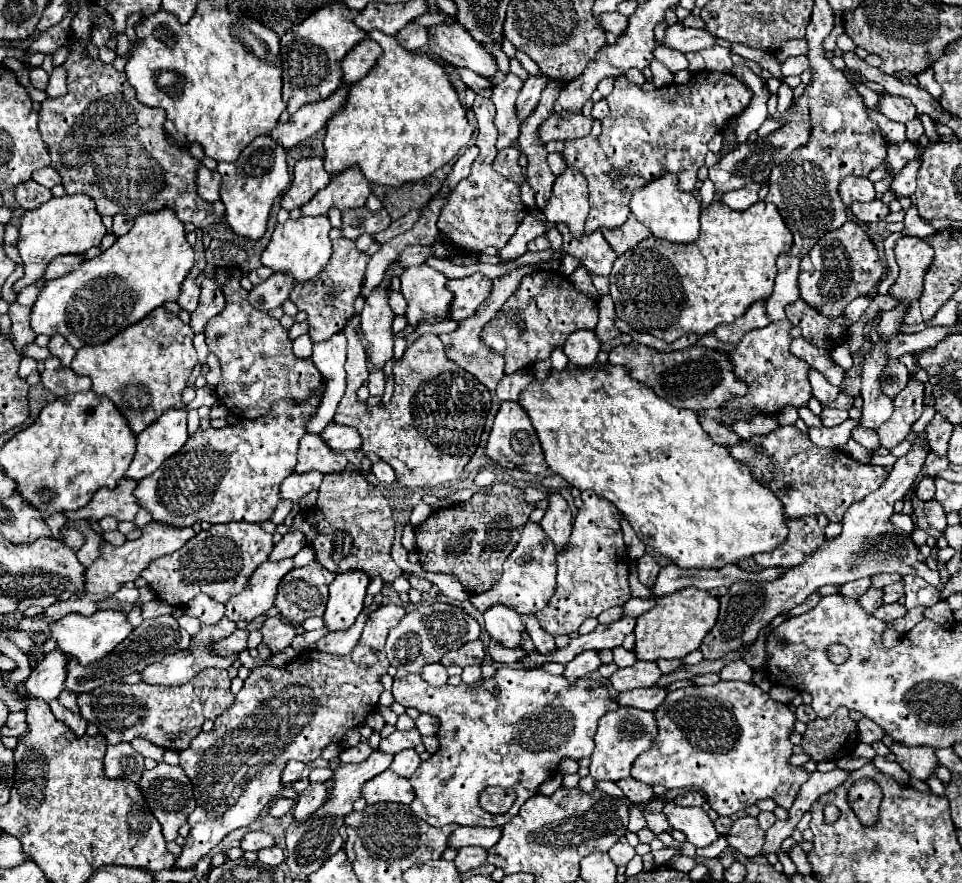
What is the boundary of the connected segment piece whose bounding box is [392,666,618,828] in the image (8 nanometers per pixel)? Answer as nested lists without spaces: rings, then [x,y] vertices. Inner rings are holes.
[[[504,666],[496,672],[494,678],[482,680],[480,686],[468,686],[468,684],[458,684],[458,686],[440,686],[434,688],[426,684],[418,674],[408,674],[404,678],[396,678],[392,686],[394,700],[400,702],[402,706],[414,706],[420,712],[432,714],[440,720],[440,750],[432,754],[430,760],[420,762],[418,770],[410,776],[410,784],[414,788],[414,802],[410,804],[412,812],[428,822],[430,826],[446,826],[446,824],[460,824],[460,826],[484,826],[484,828],[494,828],[494,826],[504,826],[510,822],[518,812],[520,806],[532,798],[538,792],[538,786],[556,774],[558,762],[562,758],[584,758],[590,756],[594,750],[594,734],[598,720],[602,714],[616,710],[618,704],[608,696],[608,690],[598,682],[598,680],[578,680],[576,684],[568,684],[564,676],[554,676],[542,668],[538,670],[522,670],[522,668],[512,668]],[[498,686],[500,692],[492,696],[492,688]],[[486,786],[508,786],[516,790],[518,798],[514,806],[500,816],[490,816],[486,812],[478,798],[480,792]]]

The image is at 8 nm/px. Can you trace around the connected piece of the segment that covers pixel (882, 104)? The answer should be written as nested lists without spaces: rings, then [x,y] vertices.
[[[880,94],[878,110],[886,118],[890,118],[894,122],[902,122],[902,124],[910,122],[916,116],[916,108],[912,106],[912,102],[908,98],[892,96],[892,94]]]

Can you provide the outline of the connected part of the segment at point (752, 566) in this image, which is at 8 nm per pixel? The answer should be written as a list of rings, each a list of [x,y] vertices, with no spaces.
[[[814,514],[806,518],[786,518],[786,526],[788,526],[788,536],[786,542],[782,542],[782,546],[766,554],[756,554],[746,562],[738,562],[738,568],[746,572],[760,572],[770,566],[792,568],[798,566],[826,540],[824,532],[818,526],[818,518]]]

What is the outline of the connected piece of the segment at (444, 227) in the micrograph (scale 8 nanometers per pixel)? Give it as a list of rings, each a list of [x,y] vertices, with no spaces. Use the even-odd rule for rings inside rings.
[[[476,96],[472,110],[478,120],[476,146],[480,148],[480,154],[472,164],[470,176],[458,182],[458,186],[452,190],[448,204],[442,208],[442,214],[438,218],[438,228],[444,234],[444,238],[452,242],[458,250],[480,254],[488,246],[494,246],[494,248],[506,246],[506,242],[514,236],[516,228],[528,214],[528,208],[520,200],[520,186],[510,182],[508,178],[498,176],[496,170],[492,168],[492,162],[498,152],[496,150],[498,130],[494,126],[496,110],[494,110],[492,100]]]

